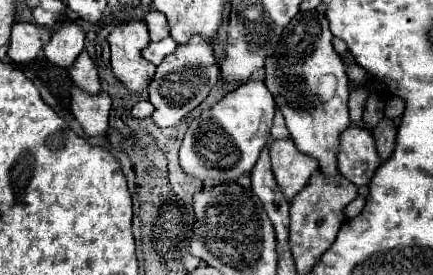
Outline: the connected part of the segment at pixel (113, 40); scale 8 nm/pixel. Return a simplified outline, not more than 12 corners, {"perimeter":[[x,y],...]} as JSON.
{"perimeter":[[130,19],[108,35],[112,69],[130,91],[156,67],[142,57],[146,23]]}

